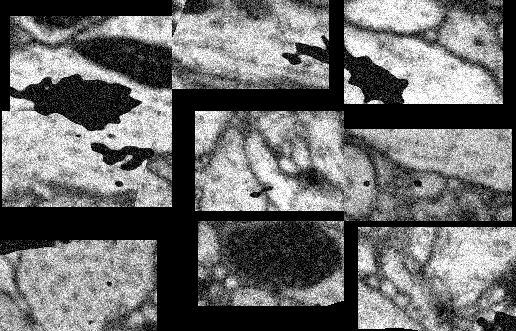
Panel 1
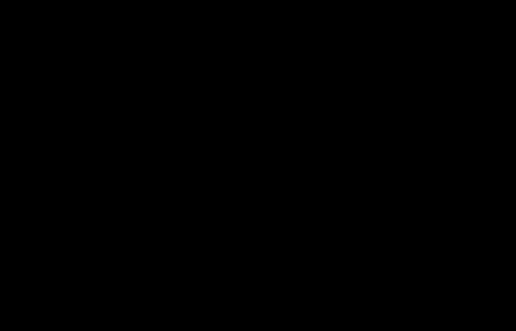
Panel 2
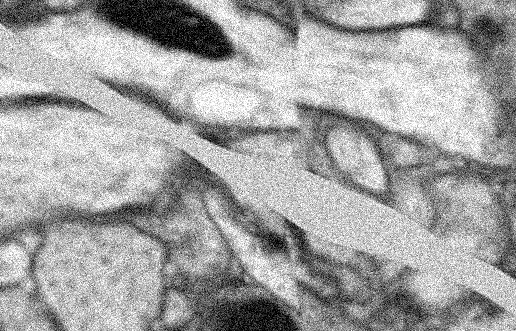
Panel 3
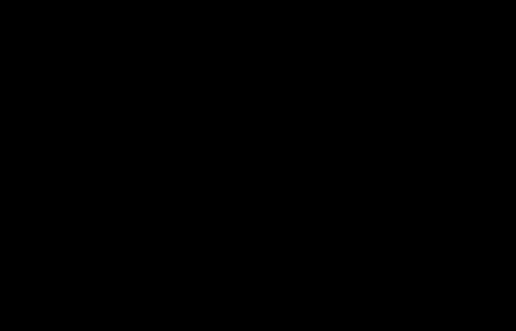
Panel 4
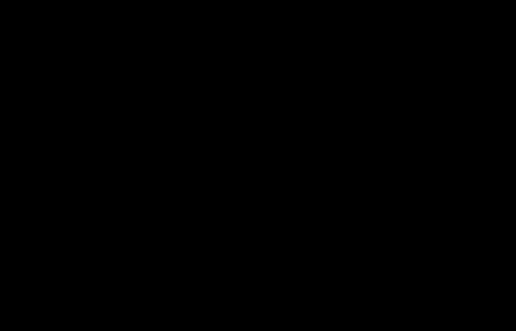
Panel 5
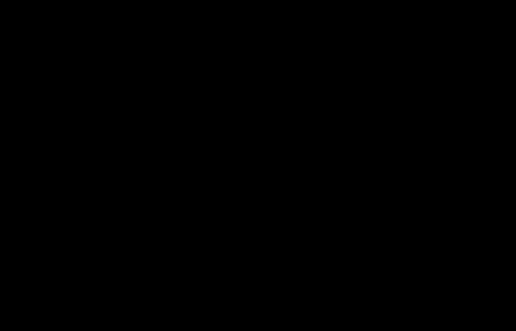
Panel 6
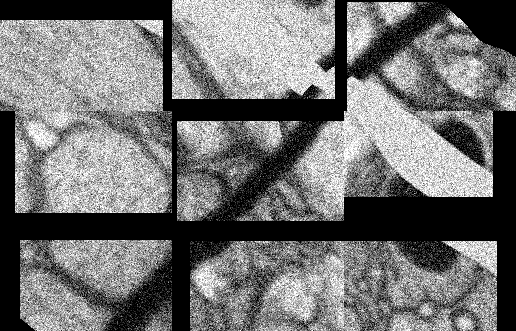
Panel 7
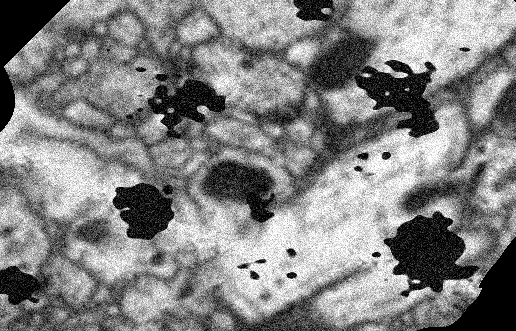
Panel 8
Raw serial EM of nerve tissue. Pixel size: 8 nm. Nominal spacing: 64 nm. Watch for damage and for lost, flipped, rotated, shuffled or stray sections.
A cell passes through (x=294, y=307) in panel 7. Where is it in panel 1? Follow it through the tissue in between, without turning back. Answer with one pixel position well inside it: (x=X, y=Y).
(x=345, y=172)

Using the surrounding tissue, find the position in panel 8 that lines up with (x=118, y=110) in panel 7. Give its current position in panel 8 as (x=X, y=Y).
(x=378, y=43)

